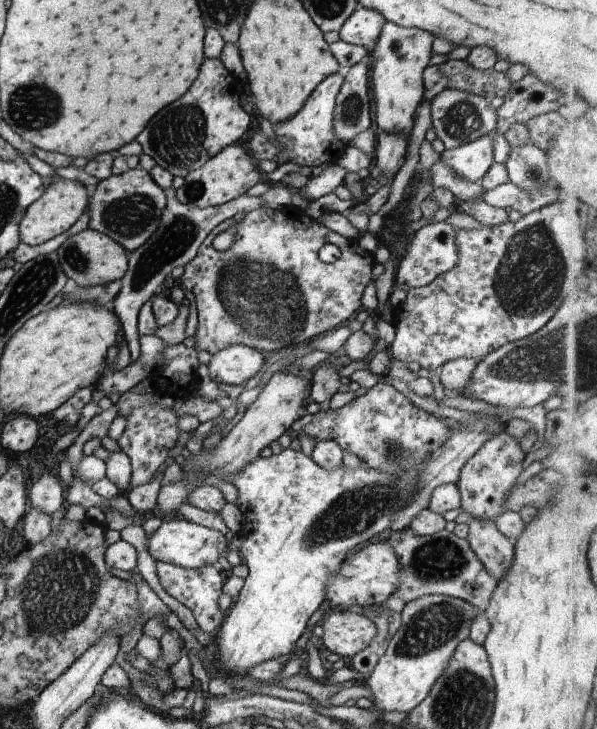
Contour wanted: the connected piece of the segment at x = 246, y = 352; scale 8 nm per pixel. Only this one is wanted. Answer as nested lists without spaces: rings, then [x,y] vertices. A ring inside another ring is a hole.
[[[235,344],[213,354],[207,367],[214,382],[244,386],[262,369],[264,359],[264,354],[260,350]]]

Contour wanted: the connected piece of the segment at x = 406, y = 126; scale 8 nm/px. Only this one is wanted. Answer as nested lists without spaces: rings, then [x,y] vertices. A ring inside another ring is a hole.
[[[387,21],[377,38],[372,55],[372,88],[376,106],[376,124],[384,132],[398,132],[410,137],[414,116],[424,98],[423,72],[430,64],[434,36],[419,28],[403,27]]]

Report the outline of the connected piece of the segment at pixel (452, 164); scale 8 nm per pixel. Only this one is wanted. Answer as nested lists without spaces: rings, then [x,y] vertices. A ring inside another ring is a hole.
[[[486,134],[458,148],[446,149],[441,154],[441,161],[464,180],[476,182],[480,181],[494,164],[494,149],[495,142],[491,134]]]

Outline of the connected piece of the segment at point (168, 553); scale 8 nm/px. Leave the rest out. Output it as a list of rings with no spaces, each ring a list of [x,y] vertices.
[[[165,519],[162,525],[149,538],[148,552],[156,561],[197,569],[204,564],[216,562],[220,556],[228,552],[229,541],[219,530],[193,523],[188,519]]]

